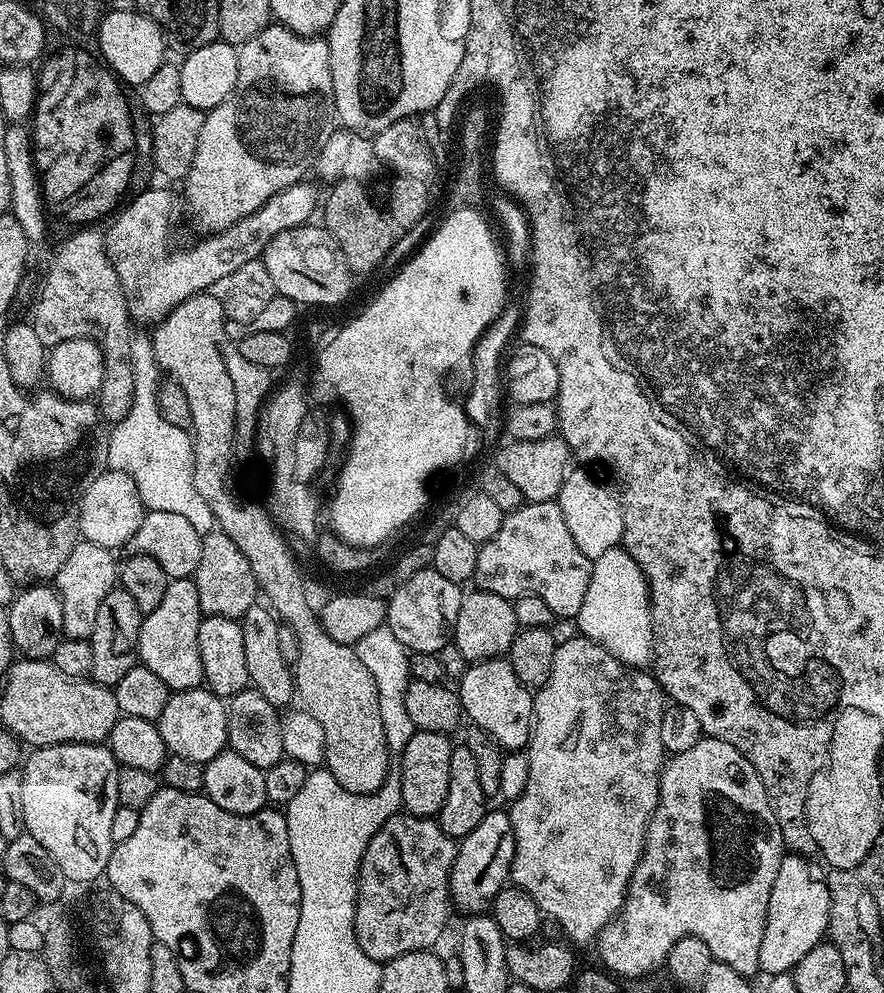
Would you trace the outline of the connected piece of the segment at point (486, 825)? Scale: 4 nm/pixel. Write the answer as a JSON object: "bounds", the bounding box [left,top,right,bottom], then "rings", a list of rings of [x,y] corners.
{"bounds":[448,811,515,914],"rings":[[[485,811],[482,822],[478,822],[478,826],[474,826],[474,830],[470,830],[470,834],[459,841],[448,883],[451,903],[455,907],[457,904],[464,914],[483,913],[493,898],[509,883],[515,849],[511,815],[507,811]]]}

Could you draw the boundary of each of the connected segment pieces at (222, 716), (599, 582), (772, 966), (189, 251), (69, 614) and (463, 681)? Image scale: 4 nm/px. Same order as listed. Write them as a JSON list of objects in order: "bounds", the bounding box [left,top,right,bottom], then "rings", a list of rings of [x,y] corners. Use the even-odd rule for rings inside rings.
[{"bounds":[158,686,228,765],"rings":[[[207,686],[172,692],[166,702],[166,710],[162,710],[160,715],[158,727],[162,734],[162,742],[169,753],[178,758],[190,758],[190,762],[206,765],[210,762],[210,758],[214,758],[219,752],[228,748],[228,709],[225,701],[214,695]]]},{"bounds":[574,546,654,669],"rings":[[[623,546],[606,550],[592,561],[592,577],[582,602],[582,610],[574,618],[579,635],[598,642],[628,668],[643,669],[654,660],[652,639],[652,607],[648,601],[648,583],[634,558]]]},{"bounds":[758,855,831,977],"rings":[[[785,855],[770,890],[762,946],[758,946],[760,972],[768,972],[769,977],[791,973],[796,964],[802,962],[802,957],[825,939],[831,905],[830,890],[823,875],[818,874],[817,869],[804,857]]]},{"bounds":[104,182,318,326],"rings":[[[301,182],[274,194],[261,208],[254,210],[254,214],[234,222],[221,232],[205,235],[205,240],[200,240],[197,244],[190,245],[189,248],[175,248],[172,245],[172,235],[176,232],[176,219],[180,216],[180,208],[182,212],[182,204],[177,193],[175,196],[168,188],[148,188],[145,192],[138,193],[128,205],[126,205],[127,203],[123,205],[124,212],[115,213],[116,221],[104,232],[106,258],[110,258],[110,262],[118,274],[118,282],[124,291],[131,319],[137,325],[155,326],[159,324],[166,314],[170,314],[170,310],[177,308],[184,300],[215,289],[212,288],[215,284],[216,287],[223,285],[228,276],[234,274],[234,270],[246,266],[246,262],[261,259],[266,246],[271,240],[278,238],[278,234],[282,234],[282,230],[290,230],[309,223],[315,212],[317,215],[318,196],[316,200],[316,188],[308,183]]]},{"bounds":[54,539,118,639],"rings":[[[81,539],[70,550],[70,558],[58,570],[54,587],[62,598],[62,626],[64,635],[70,639],[84,639],[91,637],[94,621],[98,618],[98,610],[106,594],[118,584],[118,560],[115,560],[113,549],[103,548],[94,542]]]},{"bounds":[458,658,533,750],"rings":[[[506,658],[478,660],[469,663],[458,678],[458,695],[465,717],[480,728],[491,740],[496,741],[504,750],[524,750],[532,735],[532,698],[533,693],[522,682]]]}]

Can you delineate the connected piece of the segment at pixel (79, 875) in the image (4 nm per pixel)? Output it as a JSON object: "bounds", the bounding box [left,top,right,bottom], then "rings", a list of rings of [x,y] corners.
{"bounds":[22,743,121,884],"rings":[[[103,743],[98,744],[48,744],[45,748],[32,748],[27,753],[22,764],[22,814],[24,815],[24,831],[27,835],[38,838],[42,842],[42,847],[58,862],[58,870],[62,870],[65,881],[76,884],[88,884],[91,880],[96,880],[105,875],[108,871],[108,859],[113,850],[113,842],[110,838],[110,826],[114,822],[114,810],[120,807],[118,798],[118,774],[121,767],[117,764],[112,749]]]}

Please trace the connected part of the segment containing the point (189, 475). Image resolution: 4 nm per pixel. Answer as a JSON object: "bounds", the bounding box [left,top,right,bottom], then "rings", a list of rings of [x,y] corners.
{"bounds":[107,331,216,535],"rings":[[[135,331],[132,334],[131,358],[134,396],[128,414],[111,427],[107,448],[108,468],[134,478],[147,511],[181,515],[189,519],[194,530],[201,535],[210,533],[216,523],[209,503],[199,494],[194,482],[193,437],[187,429],[170,425],[162,416],[159,404],[162,374],[153,354],[151,339],[145,333]]]}

